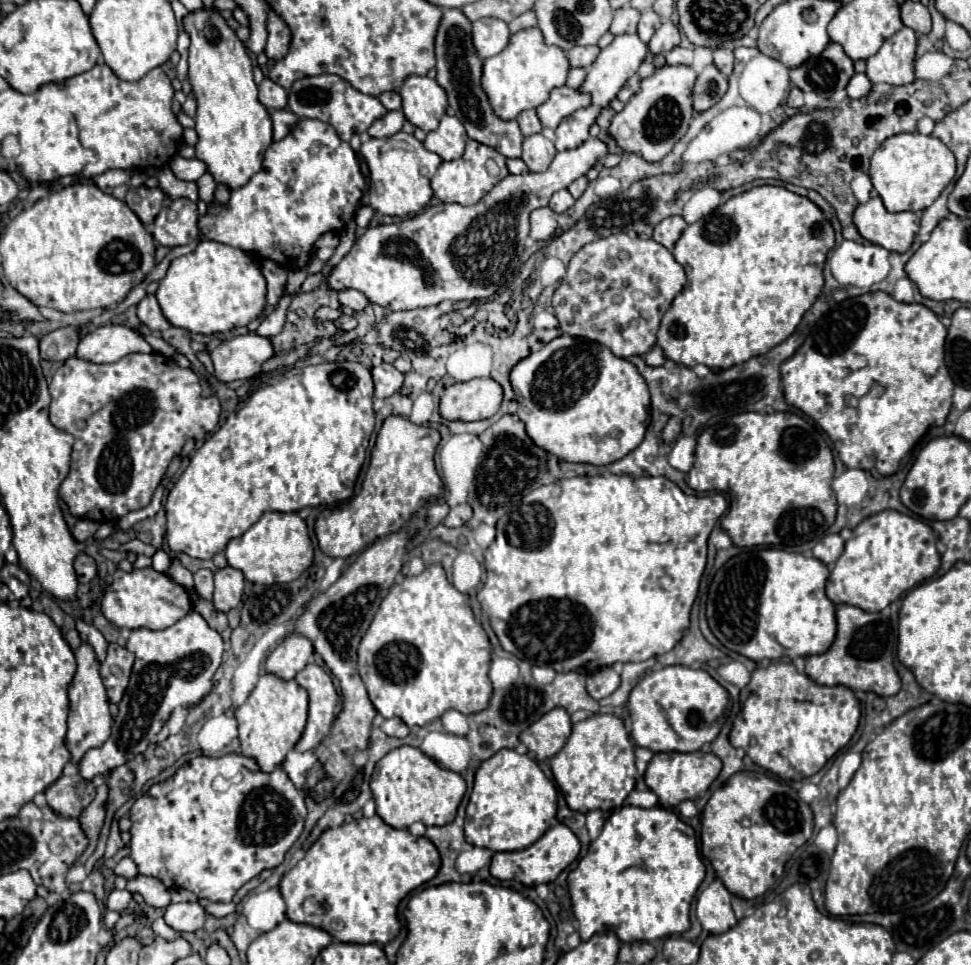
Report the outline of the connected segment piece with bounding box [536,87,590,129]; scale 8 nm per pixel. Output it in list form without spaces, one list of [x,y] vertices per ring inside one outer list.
[[[556,87],[550,99],[542,103],[536,109],[536,113],[542,127],[556,129],[564,117],[568,117],[570,113],[586,105],[590,105],[590,97],[586,97],[584,93],[578,93],[576,89],[570,89],[570,87]]]

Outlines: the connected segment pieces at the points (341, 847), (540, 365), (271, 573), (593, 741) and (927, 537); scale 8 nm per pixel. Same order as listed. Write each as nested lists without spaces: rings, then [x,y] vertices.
[[[378,815],[374,817],[360,817],[360,821],[352,821],[352,823],[344,823],[336,829],[328,829],[322,833],[322,837],[306,851],[306,857],[300,859],[280,881],[280,893],[286,901],[286,915],[288,919],[296,921],[296,923],[308,923],[308,925],[314,925],[314,927],[320,927],[324,931],[328,931],[334,939],[342,941],[342,943],[378,943],[378,945],[386,945],[388,941],[392,941],[398,933],[400,933],[400,919],[398,919],[398,905],[400,901],[410,893],[414,891],[416,887],[424,885],[426,881],[430,881],[438,869],[440,869],[442,861],[440,861],[440,853],[438,849],[434,847],[434,843],[428,839],[428,837],[414,837],[412,833],[408,833],[408,829],[394,829],[390,825],[386,825]]]
[[[560,335],[552,341],[548,341],[546,345],[542,345],[538,351],[530,353],[528,357],[520,359],[512,373],[510,373],[510,383],[514,387],[514,393],[516,393],[516,401],[518,401],[518,417],[526,423],[528,427],[528,435],[532,437],[532,441],[546,449],[548,453],[564,459],[564,461],[572,461],[572,463],[592,463],[592,465],[610,465],[622,457],[626,457],[632,449],[636,449],[642,439],[644,439],[644,433],[646,433],[646,427],[650,425],[650,393],[648,393],[648,385],[644,381],[644,377],[638,373],[638,369],[626,361],[626,359],[620,359],[616,357],[610,349],[606,349],[604,345],[600,343],[594,343],[594,341],[586,341],[586,339],[580,339],[580,337],[570,337],[570,335]]]
[[[270,511],[260,517],[244,535],[232,539],[226,545],[228,565],[240,569],[244,577],[252,583],[274,585],[288,583],[298,579],[314,561],[314,549],[308,535],[306,523],[298,517],[298,513],[278,513]]]
[[[596,713],[576,723],[562,751],[550,759],[550,767],[568,807],[580,813],[594,809],[612,811],[622,807],[636,781],[634,745],[622,719],[610,713]]]
[[[880,511],[864,519],[854,531],[852,537],[846,541],[846,549],[842,557],[832,565],[830,577],[826,581],[826,595],[832,603],[848,603],[868,613],[882,611],[892,601],[896,601],[902,593],[912,589],[914,585],[922,583],[924,579],[932,577],[940,567],[940,555],[936,549],[938,535],[922,521],[902,515],[898,511]]]

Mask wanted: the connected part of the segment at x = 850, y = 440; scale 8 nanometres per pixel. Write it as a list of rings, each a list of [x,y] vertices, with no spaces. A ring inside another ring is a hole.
[[[884,291],[846,299],[828,311],[802,347],[782,363],[780,375],[786,403],[798,407],[828,433],[846,467],[866,469],[874,477],[894,475],[906,453],[930,428],[942,426],[951,410],[954,383],[944,363],[944,339],[946,327],[924,305],[898,303]]]

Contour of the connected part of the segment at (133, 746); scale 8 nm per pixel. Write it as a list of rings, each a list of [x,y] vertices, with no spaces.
[[[190,611],[178,623],[162,631],[134,629],[126,649],[136,657],[130,683],[118,703],[118,717],[114,719],[110,739],[102,747],[90,749],[84,763],[80,761],[80,775],[86,779],[112,771],[136,753],[146,751],[148,743],[158,735],[176,707],[196,707],[212,691],[214,675],[222,663],[224,643],[220,633],[208,627],[200,613]]]

